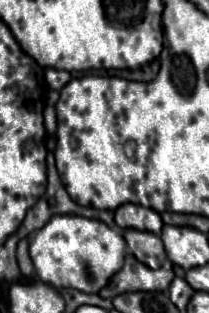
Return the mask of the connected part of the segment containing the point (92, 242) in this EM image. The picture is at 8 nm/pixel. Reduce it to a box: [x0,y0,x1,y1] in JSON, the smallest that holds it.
[30,214,126,292]

